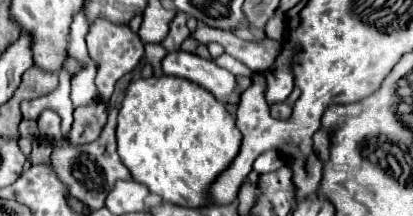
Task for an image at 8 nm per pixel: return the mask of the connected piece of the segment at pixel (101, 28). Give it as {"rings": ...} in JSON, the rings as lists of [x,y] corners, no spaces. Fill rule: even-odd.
{"rings":[[[96,19],[94,21],[94,25],[90,27],[90,31],[86,35],[86,43],[88,43],[88,51],[90,51],[92,61],[96,65],[100,65],[100,67],[96,67],[98,69],[98,73],[96,73],[98,97],[108,101],[112,91],[114,91],[114,83],[118,81],[118,77],[132,71],[138,65],[138,61],[142,59],[144,45],[142,45],[140,37],[130,31],[128,25],[114,25],[114,23],[106,21],[106,19]]]}

